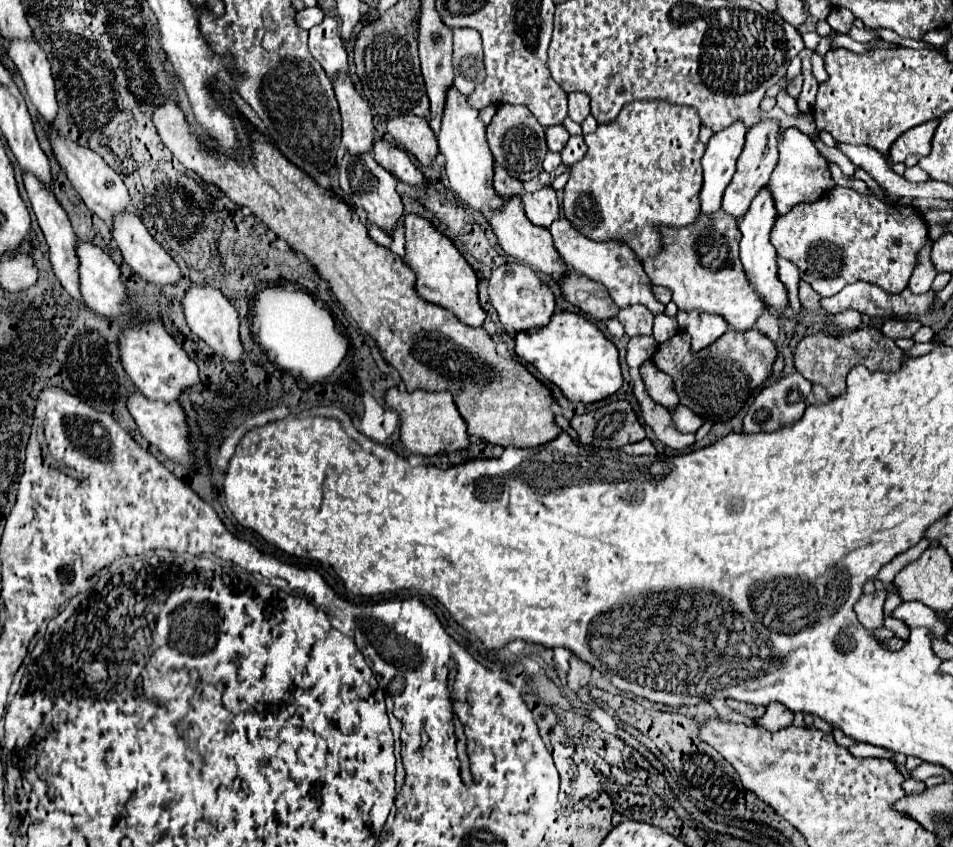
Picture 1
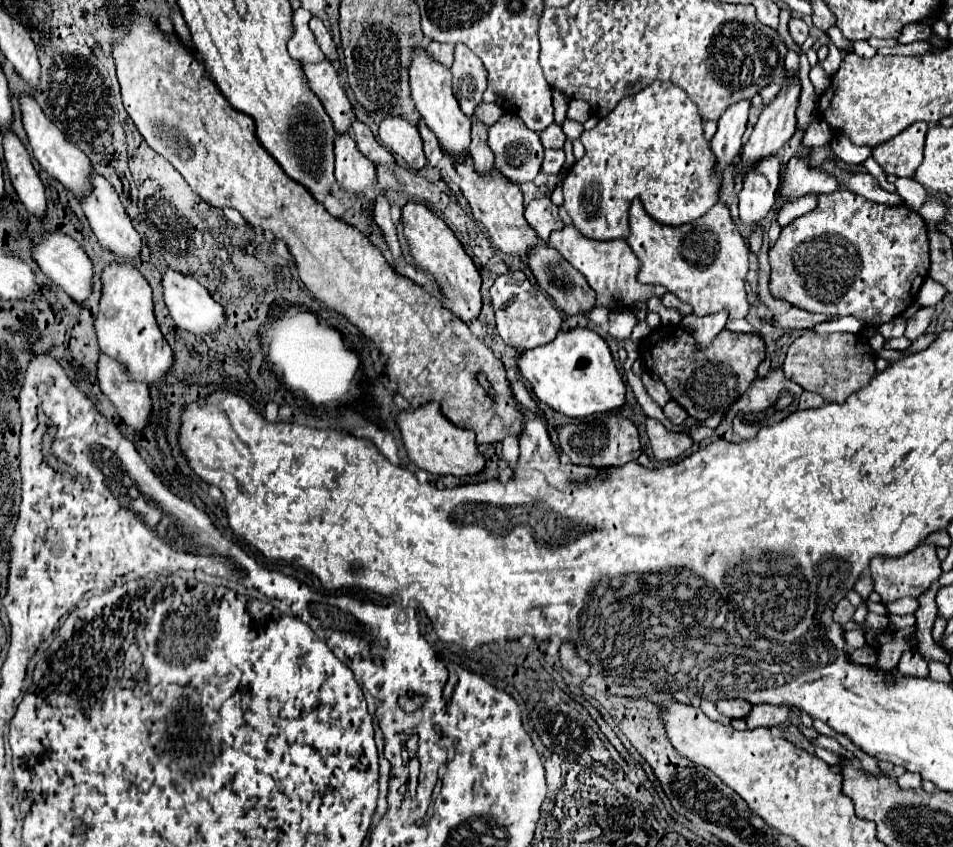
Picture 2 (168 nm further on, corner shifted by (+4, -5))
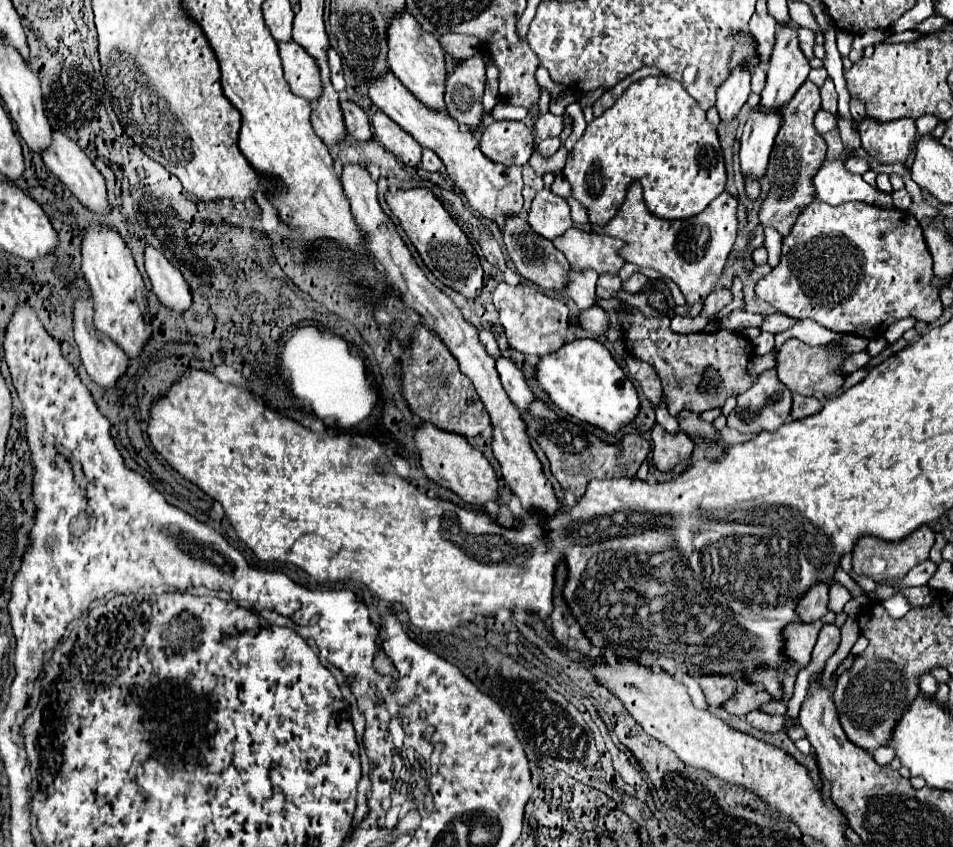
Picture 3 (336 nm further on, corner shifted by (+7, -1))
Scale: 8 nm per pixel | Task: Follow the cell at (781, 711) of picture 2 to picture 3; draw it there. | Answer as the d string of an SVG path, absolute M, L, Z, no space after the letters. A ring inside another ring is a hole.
M745 685L727 705L723 705L729 713L737 717L745 717L751 711L757 711L761 705L771 703L773 697L765 689L757 689L757 685Z

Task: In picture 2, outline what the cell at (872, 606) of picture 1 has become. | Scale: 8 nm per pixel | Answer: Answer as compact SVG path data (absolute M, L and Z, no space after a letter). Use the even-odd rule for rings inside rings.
M842 599L842 601L838 601L838 605L834 607L834 621L836 621L838 625L844 625L844 623L850 621L852 613L854 613L854 607L850 605L850 601L848 601L848 599Z

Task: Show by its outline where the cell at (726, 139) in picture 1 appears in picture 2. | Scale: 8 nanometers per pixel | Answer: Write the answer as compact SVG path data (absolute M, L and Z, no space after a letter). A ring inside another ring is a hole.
M738 101L730 105L730 109L726 109L726 113L718 119L718 131L710 141L712 151L718 159L718 173L722 173L724 167L732 163L732 159L740 151L740 139L746 129L748 109L750 109L750 101Z

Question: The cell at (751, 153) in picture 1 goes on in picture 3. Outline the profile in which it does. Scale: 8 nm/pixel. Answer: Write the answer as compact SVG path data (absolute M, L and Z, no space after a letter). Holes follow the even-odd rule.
M779 27L775 49L767 69L767 85L761 93L761 109L765 113L781 113L797 89L805 83L811 67L797 43L797 33L791 27Z

